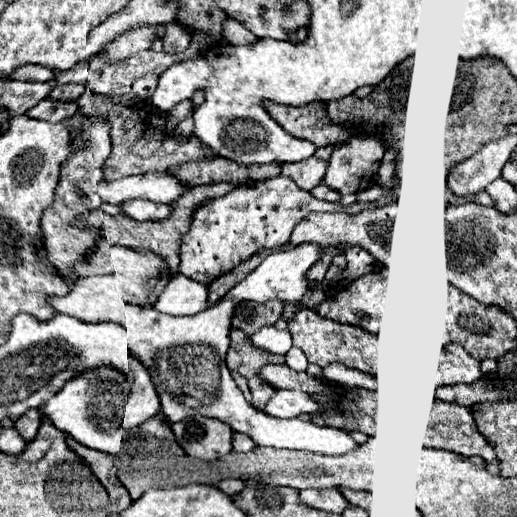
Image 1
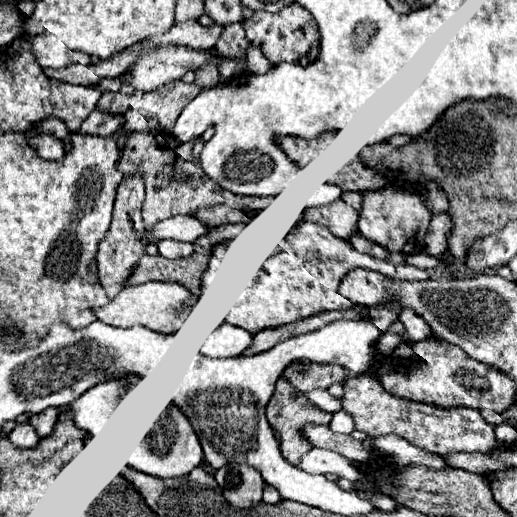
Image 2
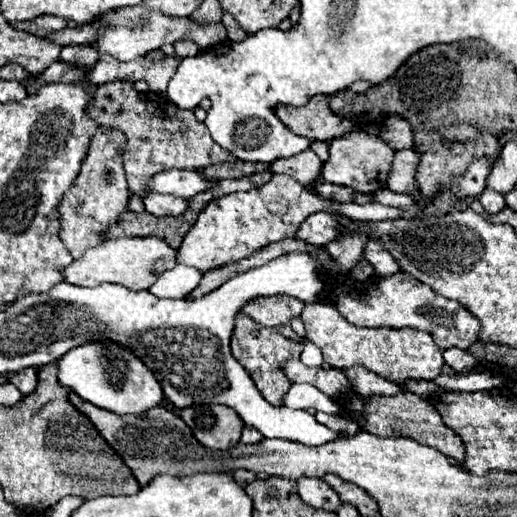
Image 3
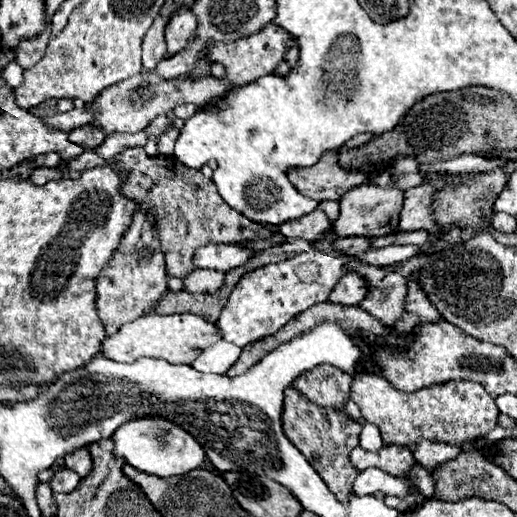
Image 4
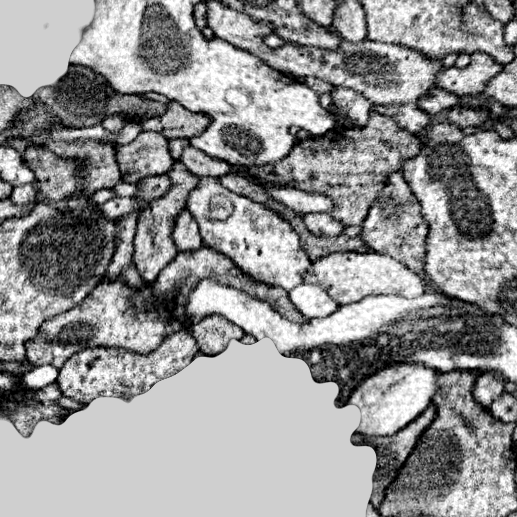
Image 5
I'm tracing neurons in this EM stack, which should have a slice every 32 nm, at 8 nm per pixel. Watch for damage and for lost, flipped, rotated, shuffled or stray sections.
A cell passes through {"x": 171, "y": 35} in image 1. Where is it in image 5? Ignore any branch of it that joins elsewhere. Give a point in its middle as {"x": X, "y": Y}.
{"x": 319, "y": 86}

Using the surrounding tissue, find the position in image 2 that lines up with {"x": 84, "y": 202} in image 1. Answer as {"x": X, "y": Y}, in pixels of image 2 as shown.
{"x": 129, "y": 222}

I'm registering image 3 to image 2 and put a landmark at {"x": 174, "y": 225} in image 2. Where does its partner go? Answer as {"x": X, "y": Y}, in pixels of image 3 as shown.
{"x": 167, "y": 180}

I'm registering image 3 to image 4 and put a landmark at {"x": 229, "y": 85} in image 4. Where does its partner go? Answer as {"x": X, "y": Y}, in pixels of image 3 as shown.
{"x": 234, "y": 30}

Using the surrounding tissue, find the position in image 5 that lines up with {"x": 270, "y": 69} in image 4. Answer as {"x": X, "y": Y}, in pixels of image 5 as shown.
{"x": 219, "y": 38}

